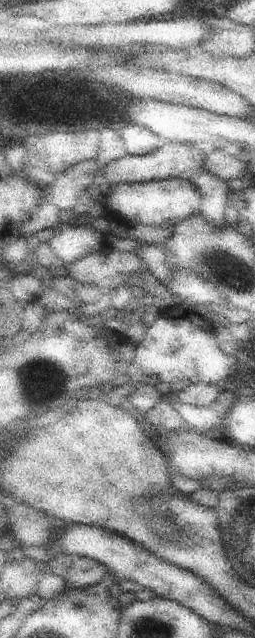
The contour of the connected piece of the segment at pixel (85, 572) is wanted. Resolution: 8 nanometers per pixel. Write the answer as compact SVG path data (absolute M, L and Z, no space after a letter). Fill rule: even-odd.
M71 554L70 558L72 564L65 580L74 589L88 588L102 582L109 571L102 563L96 562L93 558L77 554Z

